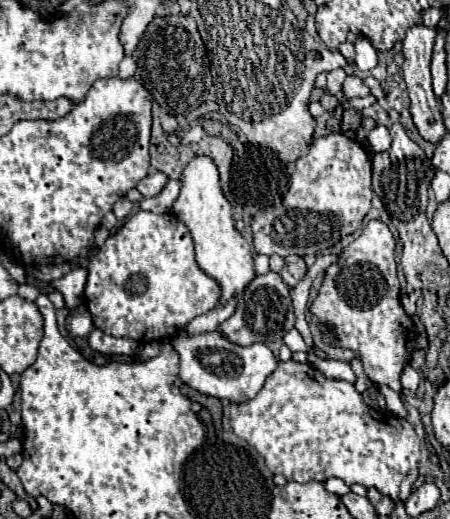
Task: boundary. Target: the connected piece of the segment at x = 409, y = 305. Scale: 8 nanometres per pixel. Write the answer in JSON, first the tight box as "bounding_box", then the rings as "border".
{"bounding_box":[401,289,421,315],"border":[[[415,289],[415,291],[411,291],[409,295],[403,295],[403,297],[401,297],[401,303],[403,303],[403,309],[405,309],[407,315],[413,315],[413,313],[415,313],[415,303],[417,303],[419,295],[421,295],[421,291]]]}

